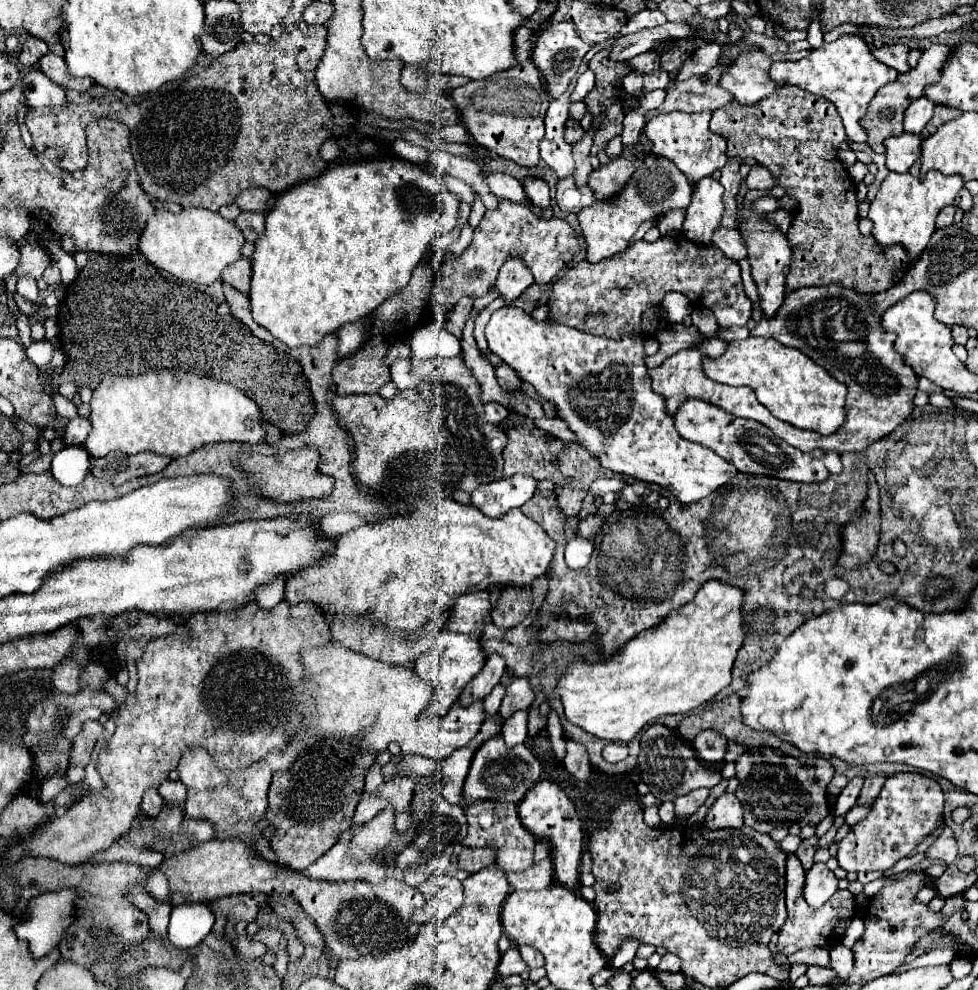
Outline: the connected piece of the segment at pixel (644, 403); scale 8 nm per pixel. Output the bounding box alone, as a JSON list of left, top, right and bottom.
[485,307,737,503]

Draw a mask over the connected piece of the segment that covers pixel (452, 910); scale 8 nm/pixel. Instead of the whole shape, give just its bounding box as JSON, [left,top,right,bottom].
[413,875,463,923]

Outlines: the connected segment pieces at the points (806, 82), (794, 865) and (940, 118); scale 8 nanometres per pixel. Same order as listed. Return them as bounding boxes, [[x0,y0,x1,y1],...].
[[769,35,897,143],[779,853,857,955],[925,105,961,133]]

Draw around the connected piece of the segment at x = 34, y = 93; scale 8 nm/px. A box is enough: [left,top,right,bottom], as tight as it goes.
[23,69,67,109]

